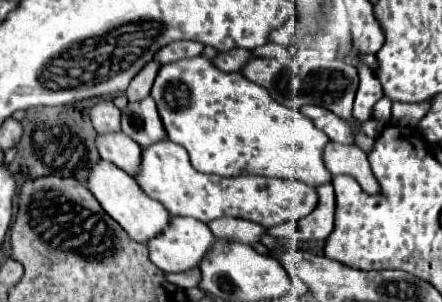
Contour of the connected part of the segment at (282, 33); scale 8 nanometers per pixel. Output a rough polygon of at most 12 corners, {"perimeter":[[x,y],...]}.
{"perimeter":[[296,16],[270,32],[270,42],[290,46],[296,34]]}

